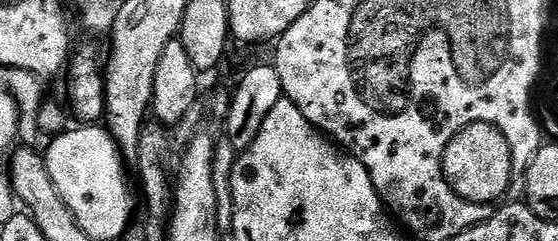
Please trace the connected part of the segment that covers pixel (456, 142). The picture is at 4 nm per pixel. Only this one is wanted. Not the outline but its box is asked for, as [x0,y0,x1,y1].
[442,123,513,204]

